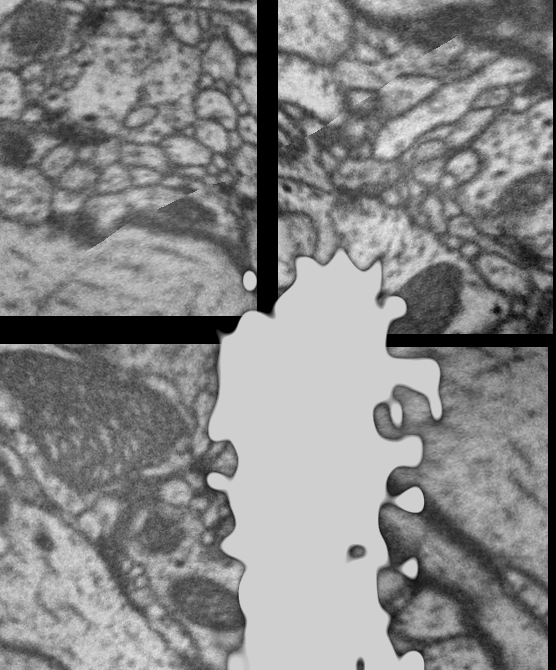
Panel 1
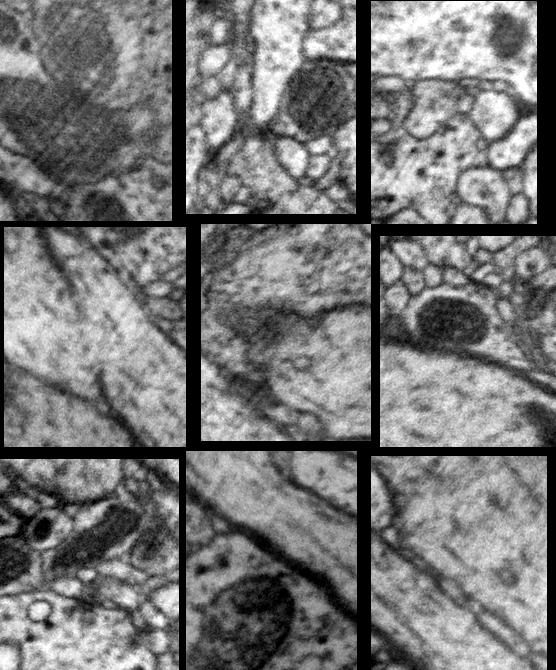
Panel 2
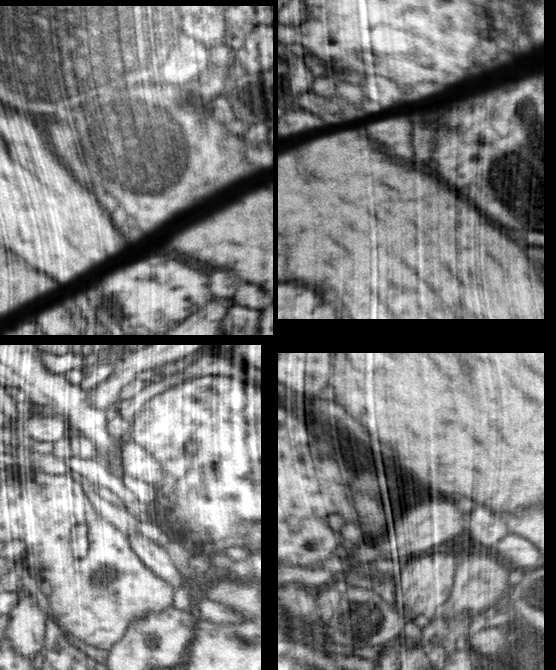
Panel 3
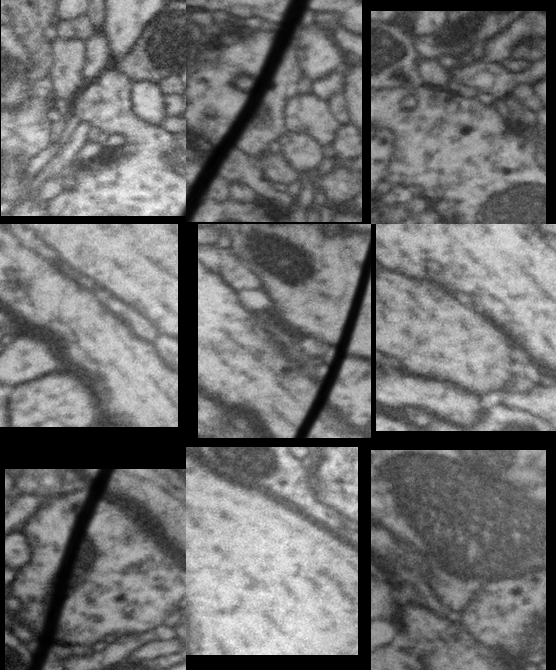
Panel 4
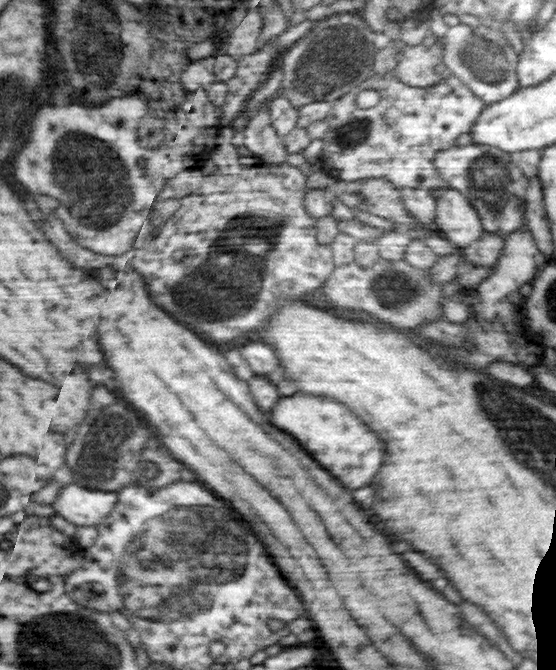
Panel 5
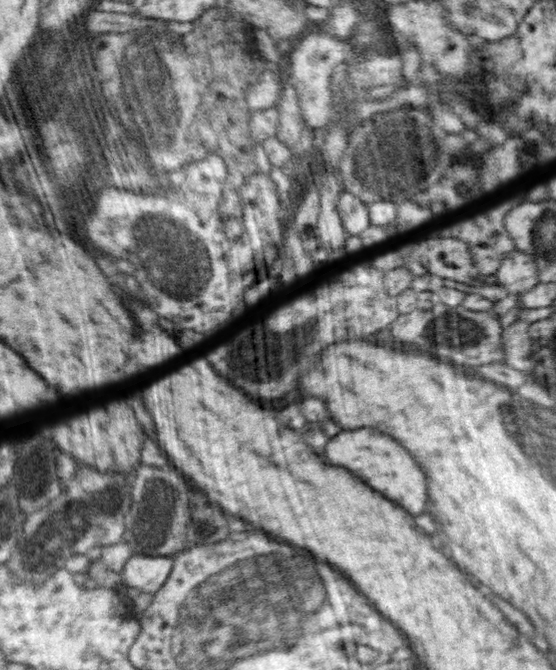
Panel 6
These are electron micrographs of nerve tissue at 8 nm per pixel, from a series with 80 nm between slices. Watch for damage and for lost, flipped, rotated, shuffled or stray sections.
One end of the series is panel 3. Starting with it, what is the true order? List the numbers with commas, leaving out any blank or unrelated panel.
3, 1, 4, 2, 6, 5

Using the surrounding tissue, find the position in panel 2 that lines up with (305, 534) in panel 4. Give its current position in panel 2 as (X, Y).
(516, 382)

